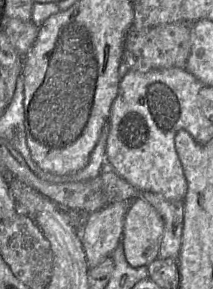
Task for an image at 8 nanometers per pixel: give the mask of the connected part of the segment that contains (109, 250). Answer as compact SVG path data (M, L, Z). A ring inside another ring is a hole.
M119 201L89 213L80 232L89 269L111 257L119 244L131 201Z

